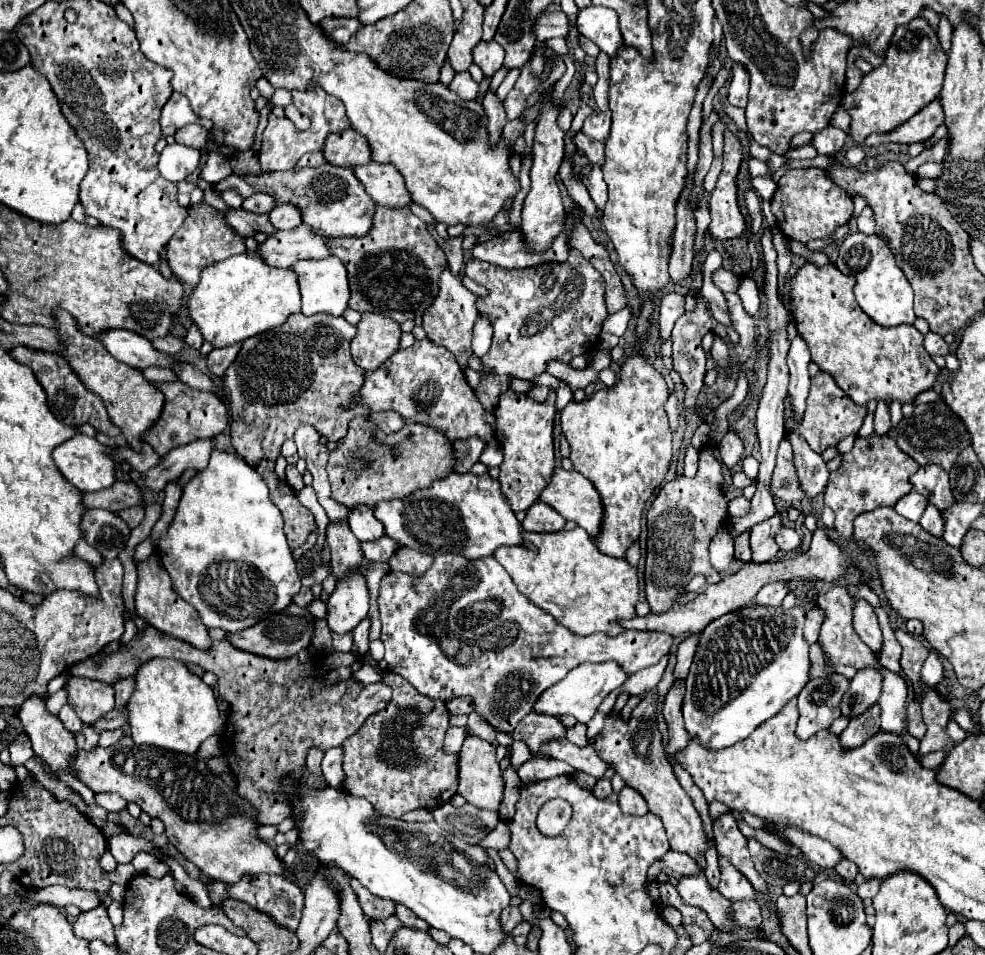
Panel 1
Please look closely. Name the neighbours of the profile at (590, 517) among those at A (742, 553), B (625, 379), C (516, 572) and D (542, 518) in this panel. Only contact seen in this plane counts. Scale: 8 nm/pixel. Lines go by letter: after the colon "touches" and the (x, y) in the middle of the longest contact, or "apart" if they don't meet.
A: apart
B: touches (598, 494)
C: touches (585, 531)
D: touches (553, 509)

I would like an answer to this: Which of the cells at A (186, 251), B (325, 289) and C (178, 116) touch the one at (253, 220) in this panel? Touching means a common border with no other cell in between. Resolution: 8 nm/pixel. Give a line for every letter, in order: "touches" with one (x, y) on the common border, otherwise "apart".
A: touches (231, 226)
B: apart
C: apart

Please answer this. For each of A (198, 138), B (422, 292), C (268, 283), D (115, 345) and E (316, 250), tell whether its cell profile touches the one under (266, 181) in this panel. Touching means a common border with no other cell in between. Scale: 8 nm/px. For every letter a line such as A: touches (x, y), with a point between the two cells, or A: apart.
A: apart
B: touches (360, 235)
C: apart
D: apart
E: touches (314, 231)

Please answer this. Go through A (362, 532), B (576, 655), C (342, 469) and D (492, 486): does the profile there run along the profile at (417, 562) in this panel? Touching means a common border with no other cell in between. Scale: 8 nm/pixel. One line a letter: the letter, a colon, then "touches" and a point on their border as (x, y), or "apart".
A: apart
B: touches (414, 574)
C: apart
D: touches (416, 549)

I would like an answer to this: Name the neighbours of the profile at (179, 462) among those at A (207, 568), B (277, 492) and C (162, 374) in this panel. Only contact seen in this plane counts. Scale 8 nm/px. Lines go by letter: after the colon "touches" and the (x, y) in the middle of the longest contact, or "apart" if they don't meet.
A: touches (208, 460)
B: apart
C: apart

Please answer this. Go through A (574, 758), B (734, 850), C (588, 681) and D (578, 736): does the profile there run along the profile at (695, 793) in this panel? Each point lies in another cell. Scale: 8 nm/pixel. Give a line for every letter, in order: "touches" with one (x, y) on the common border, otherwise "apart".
A: apart
B: touches (713, 832)
C: apart
D: apart

